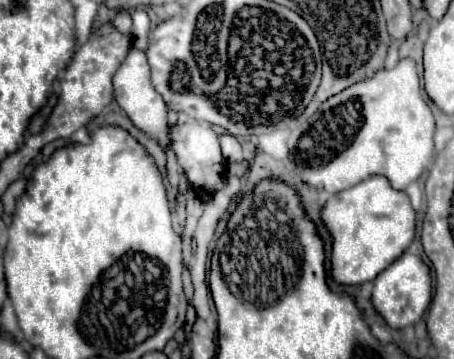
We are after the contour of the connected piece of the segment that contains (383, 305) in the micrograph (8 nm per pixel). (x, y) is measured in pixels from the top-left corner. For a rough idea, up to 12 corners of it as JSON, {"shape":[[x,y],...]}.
{"shape":[[404,252],[376,276],[370,300],[390,328],[424,316],[428,266]]}

